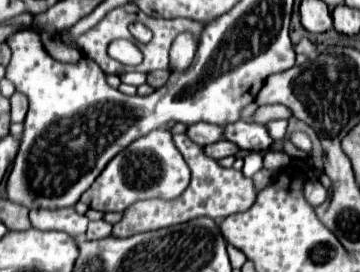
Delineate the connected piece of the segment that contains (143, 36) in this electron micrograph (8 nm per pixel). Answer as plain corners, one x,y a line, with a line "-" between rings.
140,21
132,23
130,33
132,33
132,35
134,35
134,39
136,39
136,41
140,41
140,43
148,43
148,41
152,39
152,31
150,31
144,23
140,23

